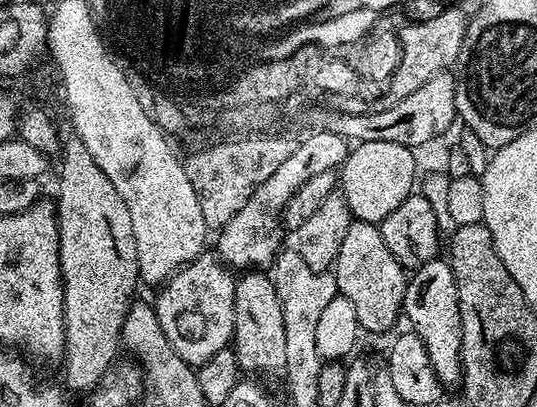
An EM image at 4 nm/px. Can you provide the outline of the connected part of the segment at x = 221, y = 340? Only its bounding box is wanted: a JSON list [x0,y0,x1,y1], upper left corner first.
[154,253,237,365]

